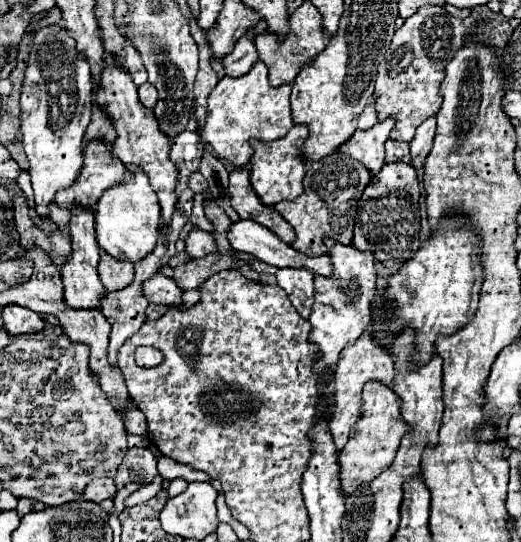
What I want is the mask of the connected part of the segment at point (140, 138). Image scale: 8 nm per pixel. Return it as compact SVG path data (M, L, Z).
M113 55L105 57L105 69L103 69L99 83L97 83L97 89L95 89L95 101L97 101L97 105L101 105L111 115L111 119L115 123L117 139L113 143L113 155L119 157L125 165L139 165L147 173L153 191L159 197L163 225L167 225L171 221L171 215L173 215L173 209L175 209L175 203L177 203L177 197L173 193L175 183L177 183L177 169L169 161L171 143L159 131L153 109L147 109L147 107L143 107L143 103L139 103L137 85L133 83L131 73L125 71Z

